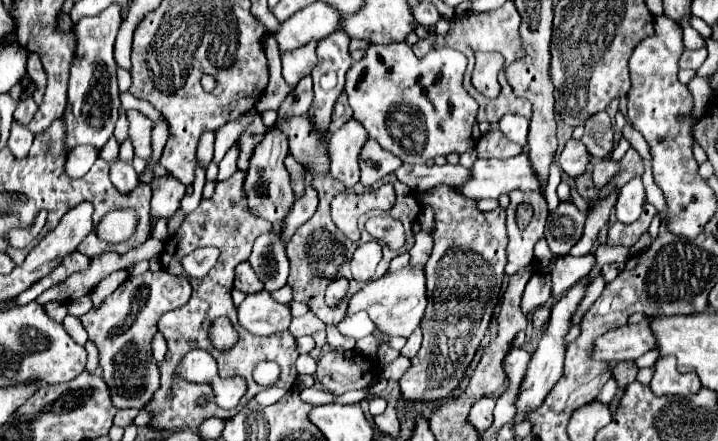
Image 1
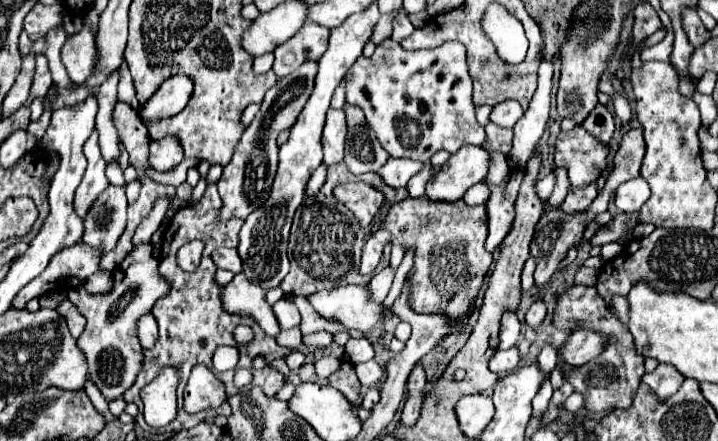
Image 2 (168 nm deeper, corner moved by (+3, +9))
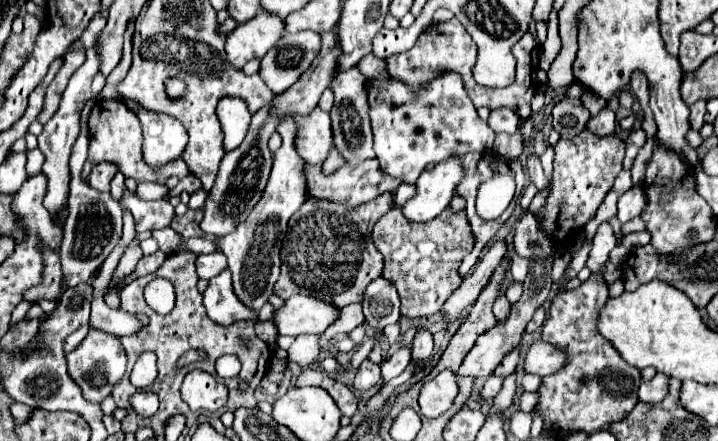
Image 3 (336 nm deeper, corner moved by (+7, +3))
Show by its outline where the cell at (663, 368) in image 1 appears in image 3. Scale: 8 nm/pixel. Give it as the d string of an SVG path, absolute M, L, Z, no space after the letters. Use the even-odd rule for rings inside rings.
M656 373L654 379L640 385L638 399L646 403L660 403L668 395L668 379L670 377L664 373Z

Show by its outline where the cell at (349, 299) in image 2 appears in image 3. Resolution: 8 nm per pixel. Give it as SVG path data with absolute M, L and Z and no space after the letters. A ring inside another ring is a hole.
M292 295L286 305L274 313L274 323L280 335L322 335L338 317L340 309L334 303L308 295Z

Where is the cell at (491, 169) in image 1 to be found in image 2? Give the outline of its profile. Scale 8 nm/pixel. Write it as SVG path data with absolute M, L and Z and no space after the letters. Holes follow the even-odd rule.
M466 145L436 171L426 183L428 201L458 201L468 187L480 183L488 173L490 155L482 147Z

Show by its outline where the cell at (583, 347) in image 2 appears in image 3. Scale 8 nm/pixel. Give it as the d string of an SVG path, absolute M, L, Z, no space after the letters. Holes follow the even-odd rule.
M536 341L524 359L524 369L526 373L536 373L536 375L552 375L560 371L568 363L568 355L560 351L558 347L552 347L546 341Z

